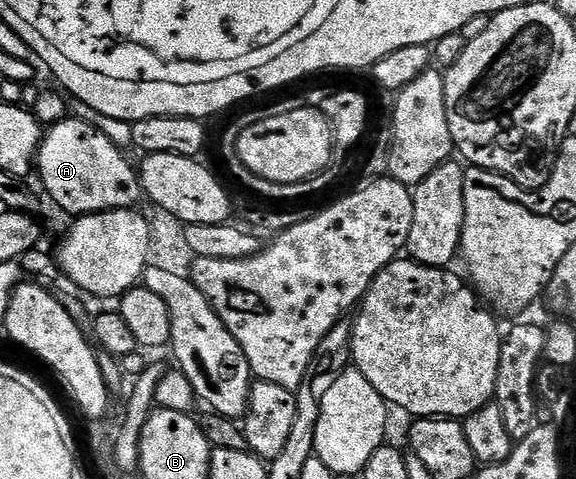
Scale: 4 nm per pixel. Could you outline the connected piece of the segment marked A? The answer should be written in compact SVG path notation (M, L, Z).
M66 118L44 133L35 168L38 173L41 171L42 186L63 211L73 212L74 217L90 216L93 212L136 209L143 200L138 169L129 165L125 155L95 126Z

